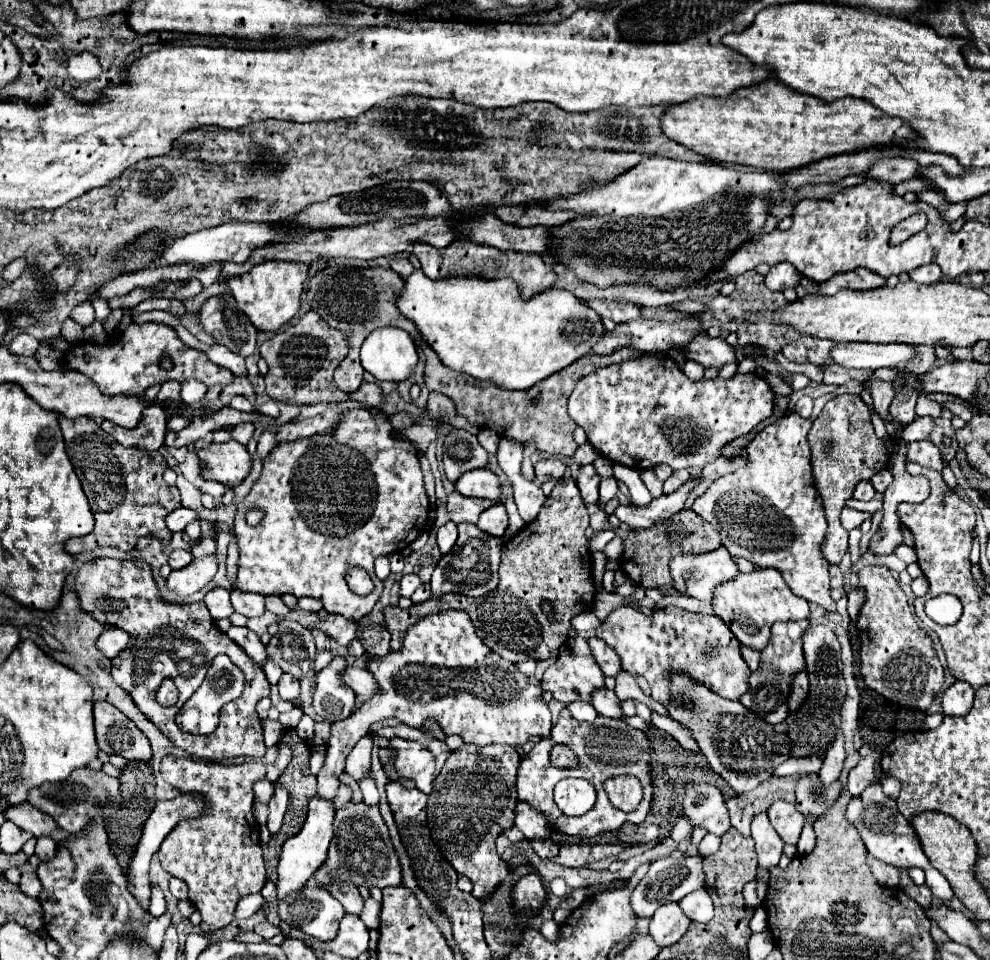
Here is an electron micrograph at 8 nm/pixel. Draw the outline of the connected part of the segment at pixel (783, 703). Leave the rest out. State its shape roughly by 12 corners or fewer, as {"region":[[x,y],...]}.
{"region":[[808,620],[776,622],[740,698],[770,724],[788,718],[792,676],[806,670]]}

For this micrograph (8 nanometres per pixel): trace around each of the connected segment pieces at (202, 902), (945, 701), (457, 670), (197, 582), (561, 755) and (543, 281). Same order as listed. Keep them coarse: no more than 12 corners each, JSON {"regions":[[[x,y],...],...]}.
{"regions":[[[166,756],[162,776],[202,794],[158,856],[188,884],[202,932],[266,884],[254,810],[260,760]],[[954,682],[942,696],[944,714],[964,716],[972,708],[974,690]],[[464,610],[408,628],[366,670],[380,692],[332,724],[332,800],[368,726],[446,736],[550,736],[540,680],[490,652]],[[216,554],[170,572],[168,588],[192,596],[214,578]],[[554,746],[552,764],[574,766],[572,752],[566,746]],[[470,240],[448,248],[416,242],[428,278],[514,278],[524,300],[552,288],[538,254]]]}

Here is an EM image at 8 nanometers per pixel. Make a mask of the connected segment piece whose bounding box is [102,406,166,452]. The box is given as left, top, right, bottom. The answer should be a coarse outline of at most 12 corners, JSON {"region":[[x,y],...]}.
{"region":[[160,406],[146,410],[138,428],[102,422],[126,448],[158,450],[164,444],[166,416]]}

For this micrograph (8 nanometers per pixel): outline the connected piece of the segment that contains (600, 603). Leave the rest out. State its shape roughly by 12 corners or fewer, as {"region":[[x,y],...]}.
{"region":[[601,587],[593,612],[603,622],[614,608],[627,605],[626,598]]}

